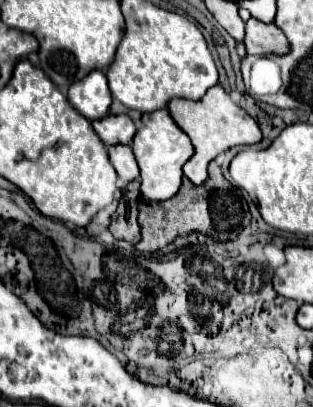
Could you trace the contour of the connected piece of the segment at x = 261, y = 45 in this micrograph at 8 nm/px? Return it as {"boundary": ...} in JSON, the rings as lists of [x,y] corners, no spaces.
{"boundary":[[[249,18],[245,24],[245,46],[237,44],[237,52],[241,58],[245,56],[245,48],[247,54],[253,56],[285,56],[289,52],[289,42],[273,22],[265,24],[257,18]]]}

